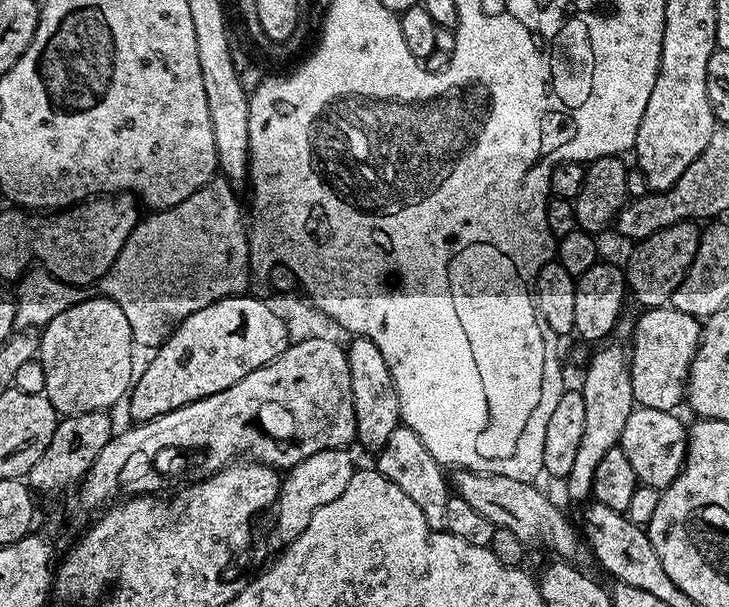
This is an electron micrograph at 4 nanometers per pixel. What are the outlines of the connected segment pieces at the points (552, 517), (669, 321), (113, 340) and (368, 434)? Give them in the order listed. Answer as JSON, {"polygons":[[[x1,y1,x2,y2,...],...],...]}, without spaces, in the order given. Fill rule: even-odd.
{"polygons":[[[465,468,455,469,450,476,450,488,455,495,462,498,474,510,478,510,485,518,490,518,497,528,505,528,524,543,525,546,537,544,548,552,557,552,559,559,572,562,580,552,581,539,578,530,564,517,564,512,544,492,536,489,535,483,518,482,518,478,502,478,502,474,485,474,471,472]],[[671,306,645,308,639,314,632,332,628,366,634,398,639,407,650,410,679,409,679,404,683,405,686,400,690,366,700,345,701,321]],[[103,294,95,296,62,310,40,332,38,359,46,372,43,395,61,417,111,409,111,404,129,395,134,383,130,324,118,302]],[[356,334,347,341,346,351,350,362,350,390,354,390,354,418,356,419,356,440,366,451,378,454,386,446,390,434,401,427,400,403,394,378,382,350,374,346,370,338]]]}

